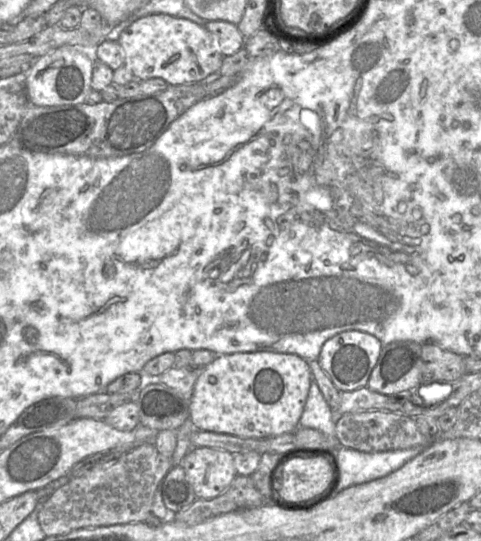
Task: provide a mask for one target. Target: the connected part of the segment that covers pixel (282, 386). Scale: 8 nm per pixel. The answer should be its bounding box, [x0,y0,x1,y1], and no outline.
[189,354,312,438]

